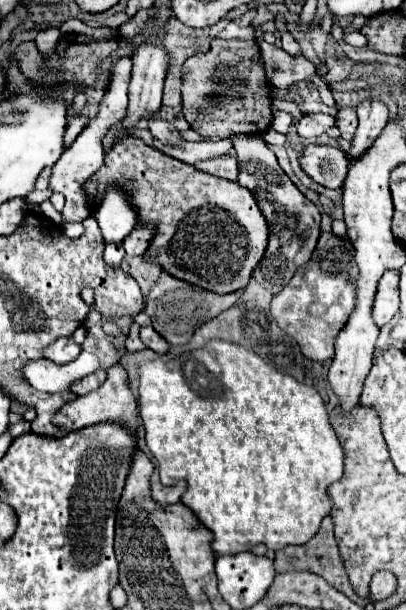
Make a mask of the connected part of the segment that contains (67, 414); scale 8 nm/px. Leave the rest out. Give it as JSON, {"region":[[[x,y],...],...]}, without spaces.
{"region":[[[112,366],[108,370],[108,378],[106,382],[86,394],[86,396],[78,396],[74,402],[68,402],[66,406],[62,406],[62,410],[58,410],[58,414],[52,420],[58,428],[64,430],[82,430],[86,426],[94,426],[94,424],[102,424],[102,422],[114,422],[114,424],[122,424],[132,436],[136,436],[138,430],[138,412],[136,412],[136,398],[132,394],[132,390],[128,388],[128,374],[122,366]]]}

